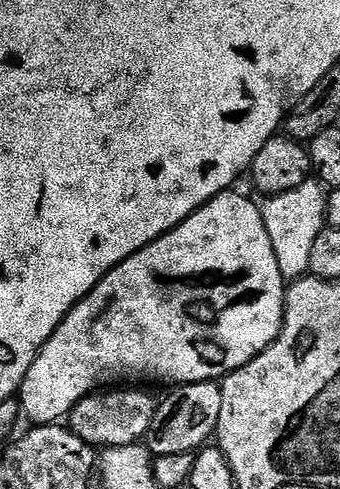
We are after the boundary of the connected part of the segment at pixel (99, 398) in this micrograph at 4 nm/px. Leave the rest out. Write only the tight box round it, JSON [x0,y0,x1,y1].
[67,388,159,448]

